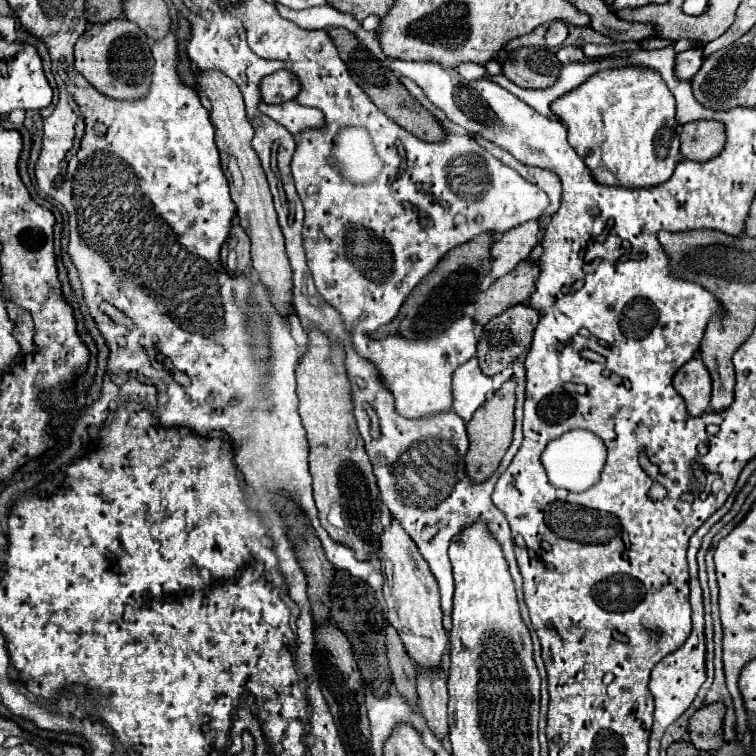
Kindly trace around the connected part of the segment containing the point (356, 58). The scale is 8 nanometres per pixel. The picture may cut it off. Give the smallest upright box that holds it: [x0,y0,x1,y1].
[328,27,444,143]

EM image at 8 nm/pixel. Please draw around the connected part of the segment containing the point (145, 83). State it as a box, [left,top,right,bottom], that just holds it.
[74,17,152,101]

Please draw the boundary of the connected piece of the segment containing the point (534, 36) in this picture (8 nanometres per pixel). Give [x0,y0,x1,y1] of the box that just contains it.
[504,25,546,51]

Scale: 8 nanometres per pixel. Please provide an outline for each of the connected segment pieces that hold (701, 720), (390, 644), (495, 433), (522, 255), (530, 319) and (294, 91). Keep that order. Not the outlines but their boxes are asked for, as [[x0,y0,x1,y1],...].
[[690,703,724,751],[384,621,418,705],[466,379,516,483],[492,221,540,279],[476,305,538,375],[260,71,300,103]]

